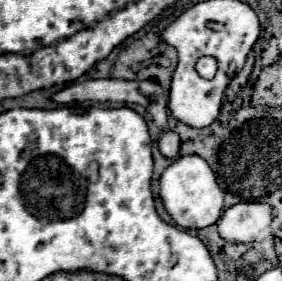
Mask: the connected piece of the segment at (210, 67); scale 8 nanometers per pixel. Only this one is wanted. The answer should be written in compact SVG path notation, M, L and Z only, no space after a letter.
M203 57L203 59L199 59L199 63L195 65L195 69L197 69L197 73L203 79L213 79L215 77L215 71L217 71L217 63L211 57Z

